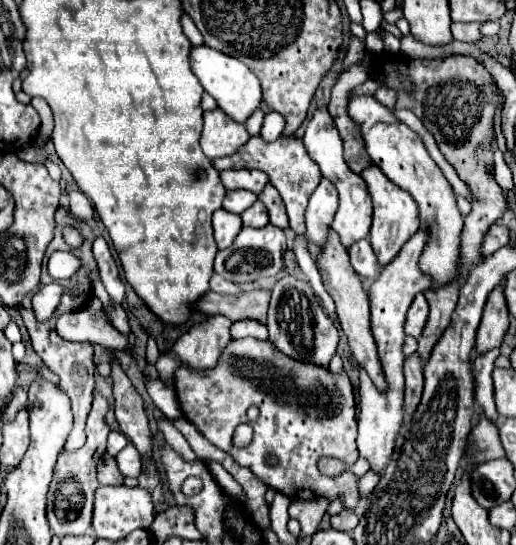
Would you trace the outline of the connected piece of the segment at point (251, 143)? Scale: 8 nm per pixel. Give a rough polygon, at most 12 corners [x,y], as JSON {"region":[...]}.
{"region":[[252,136],[236,154],[212,160],[264,170],[286,202],[290,228],[306,232],[304,212],[322,180],[302,140]]}

